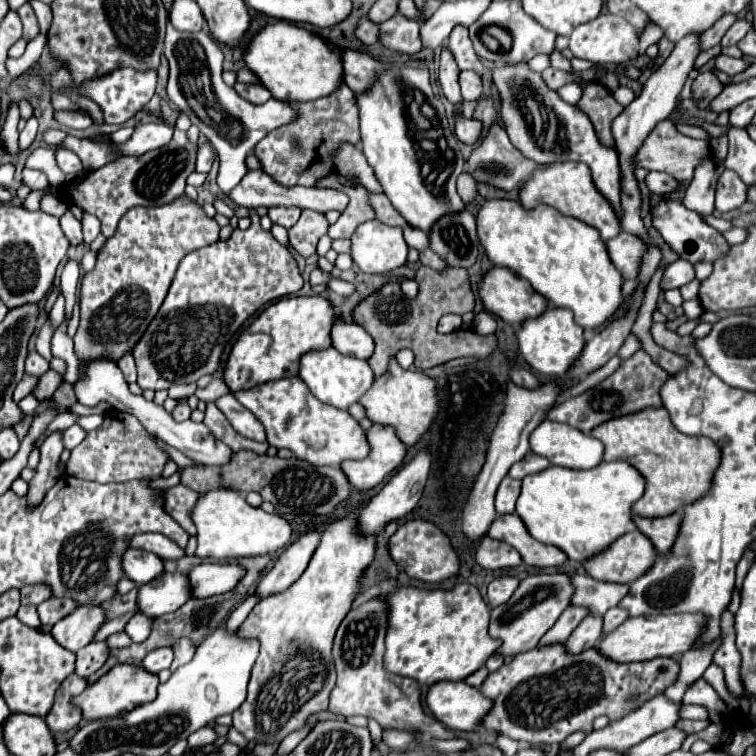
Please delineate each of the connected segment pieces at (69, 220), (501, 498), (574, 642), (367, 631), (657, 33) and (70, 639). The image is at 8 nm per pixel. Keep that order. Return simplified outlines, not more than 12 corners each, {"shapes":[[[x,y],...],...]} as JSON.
{"shapes":[[[69,210],[59,222],[71,245],[83,242],[82,224]],[[506,476],[496,492],[496,512],[512,514],[520,480]],[[588,614],[566,640],[570,654],[594,648],[602,616]],[[388,604],[352,608],[334,638],[328,710],[456,738],[420,684],[384,668]],[[648,22],[640,34],[640,54],[662,38],[662,30]],[[76,606],[52,626],[62,648],[80,650],[94,640],[108,612]]]}

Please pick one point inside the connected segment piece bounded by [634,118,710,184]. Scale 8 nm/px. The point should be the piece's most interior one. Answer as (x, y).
(666, 150)

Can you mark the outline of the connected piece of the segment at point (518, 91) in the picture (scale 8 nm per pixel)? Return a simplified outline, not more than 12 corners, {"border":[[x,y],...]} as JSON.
{"border":[[526,62],[494,70],[510,142],[574,160],[620,218],[620,164]]}

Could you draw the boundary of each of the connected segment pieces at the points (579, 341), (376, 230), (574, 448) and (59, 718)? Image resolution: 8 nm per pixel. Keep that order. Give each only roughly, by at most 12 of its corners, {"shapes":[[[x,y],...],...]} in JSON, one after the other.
{"shapes":[[[548,306],[516,328],[520,356],[562,378],[584,348],[568,308]],[[378,220],[352,234],[352,260],[368,274],[406,264],[402,228]],[[544,420],[530,450],[564,468],[594,468],[604,446]],[[68,676],[46,716],[52,732],[68,732],[80,724],[80,708],[72,698],[86,680]]]}

